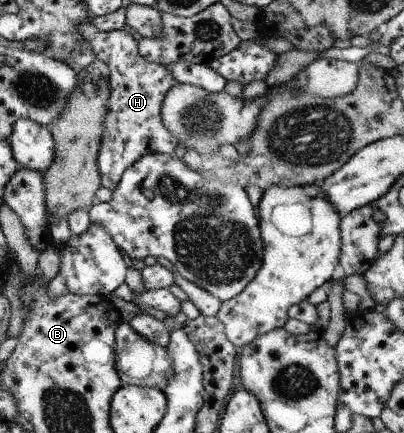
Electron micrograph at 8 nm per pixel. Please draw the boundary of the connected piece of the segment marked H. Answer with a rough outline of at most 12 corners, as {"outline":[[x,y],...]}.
{"outline":[[78,26],[109,69],[97,166],[114,191],[140,156],[182,150],[161,108],[178,84],[123,29]]}

